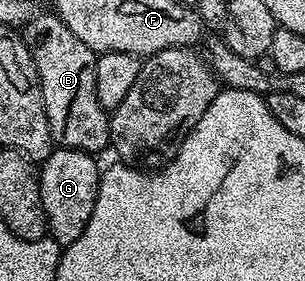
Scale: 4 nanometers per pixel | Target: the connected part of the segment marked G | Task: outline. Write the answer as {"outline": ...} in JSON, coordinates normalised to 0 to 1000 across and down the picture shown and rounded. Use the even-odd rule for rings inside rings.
{"outline":[[[180,523],[125,605],[134,722],[154,769],[154,826],[164,854],[187,861],[197,879],[266,851],[266,822],[279,822],[305,765],[305,722],[318,708],[331,626],[331,587],[311,573],[321,569],[279,537]]]}

